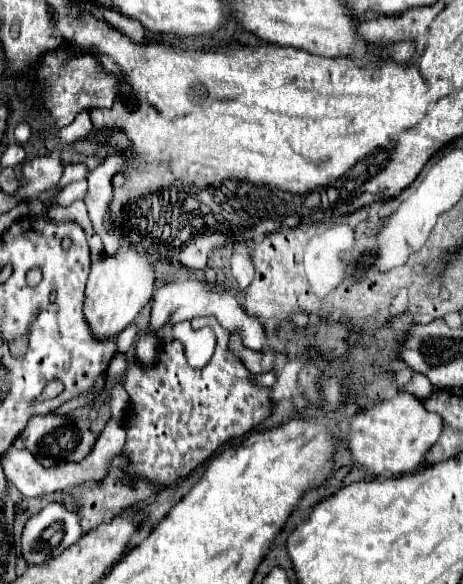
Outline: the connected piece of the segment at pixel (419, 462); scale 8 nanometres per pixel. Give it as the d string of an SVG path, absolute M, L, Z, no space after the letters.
M400 392L392 400L384 400L370 408L364 408L352 420L346 444L356 466L362 466L376 476L400 476L424 466L424 458L428 450L438 442L442 428L444 420L438 414L428 412L420 398L412 396L410 392Z

